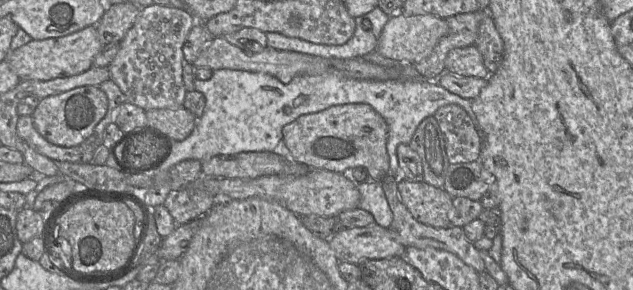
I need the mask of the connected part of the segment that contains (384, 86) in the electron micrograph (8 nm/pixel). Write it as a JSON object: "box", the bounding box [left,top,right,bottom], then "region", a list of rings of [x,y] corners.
{"box":[157,68,478,182],"region":[[[194,68],[194,87],[195,87],[194,91],[198,91],[202,93],[206,99],[204,113],[200,118],[196,118],[196,125],[194,127],[194,130],[185,140],[175,141],[171,139],[171,143],[170,143],[171,153],[169,157],[166,159],[166,161],[157,170],[169,170],[171,167],[178,164],[179,162],[188,159],[203,161],[203,160],[209,160],[212,157],[218,155],[235,155],[241,152],[271,152],[271,151],[274,152],[274,149],[282,141],[282,128],[285,125],[295,121],[301,115],[319,112],[335,105],[350,104],[350,103],[365,103],[370,105],[375,111],[377,111],[385,119],[388,125],[387,152],[389,155],[389,163],[390,163],[388,174],[394,176],[396,181],[400,182],[401,180],[405,179],[405,175],[403,170],[399,167],[399,163],[398,163],[398,157],[397,157],[398,145],[401,143],[410,144],[410,141],[421,121],[428,116],[434,115],[438,108],[448,104],[457,104],[461,106],[468,113],[474,125],[478,129],[477,118],[472,109],[474,99],[462,98],[454,93],[451,93],[450,91],[441,87],[435,80],[388,80],[388,81],[360,80],[360,79],[349,78],[344,75],[324,73],[324,74],[313,75],[313,76],[310,75],[296,76],[288,84],[284,84],[281,81],[279,81],[277,78],[269,74],[254,73],[254,72],[240,71],[240,70],[219,69],[213,71],[213,75],[209,80],[203,81],[195,77],[195,69],[196,68]]]}

